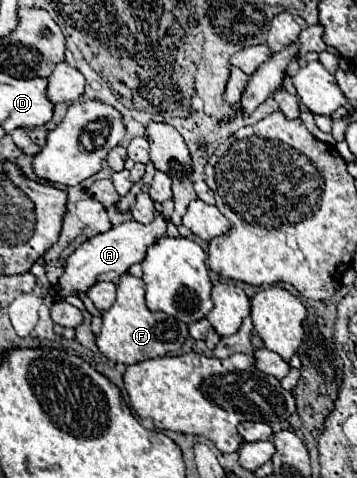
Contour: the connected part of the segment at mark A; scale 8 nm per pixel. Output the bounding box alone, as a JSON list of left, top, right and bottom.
[51,213,167,303]

